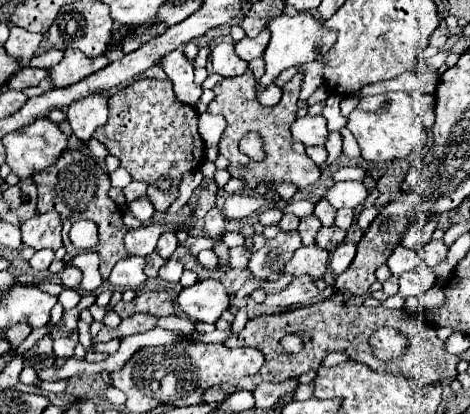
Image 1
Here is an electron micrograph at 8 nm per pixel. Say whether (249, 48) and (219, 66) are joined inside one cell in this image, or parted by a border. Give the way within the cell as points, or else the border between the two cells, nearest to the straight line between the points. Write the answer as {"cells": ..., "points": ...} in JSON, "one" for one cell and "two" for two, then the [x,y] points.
{"cells":"two","points":[[235,44],[235,50],[238,54],[238,57],[241,57],[244,61],[248,62]]}

